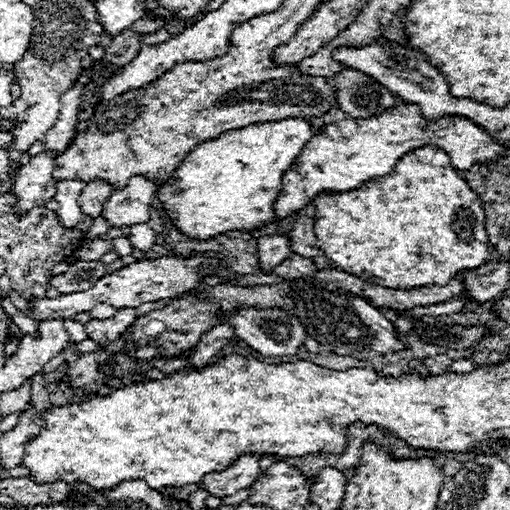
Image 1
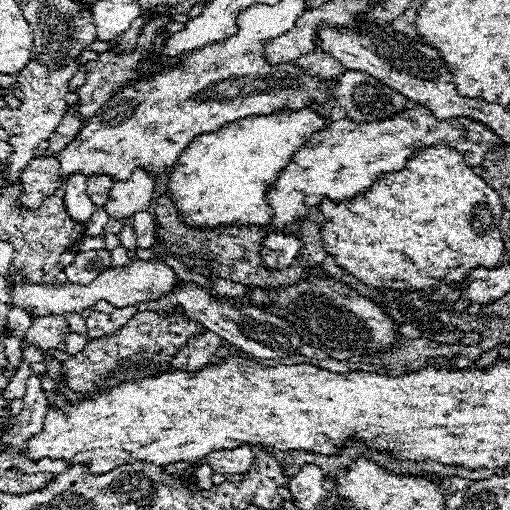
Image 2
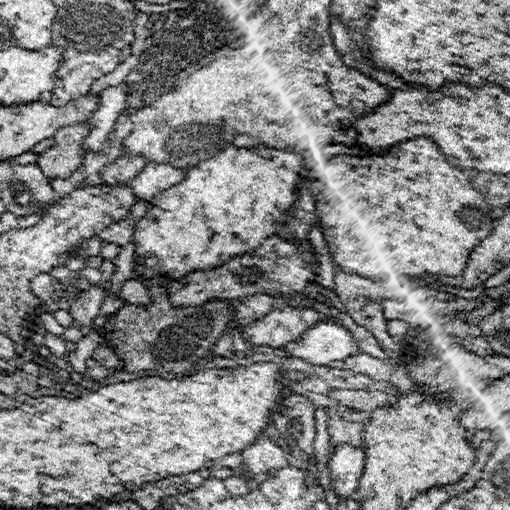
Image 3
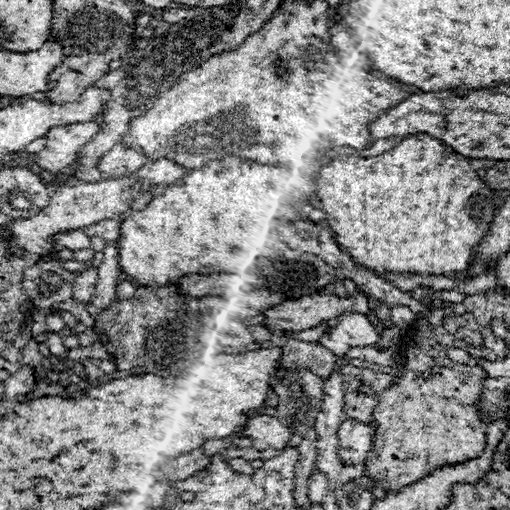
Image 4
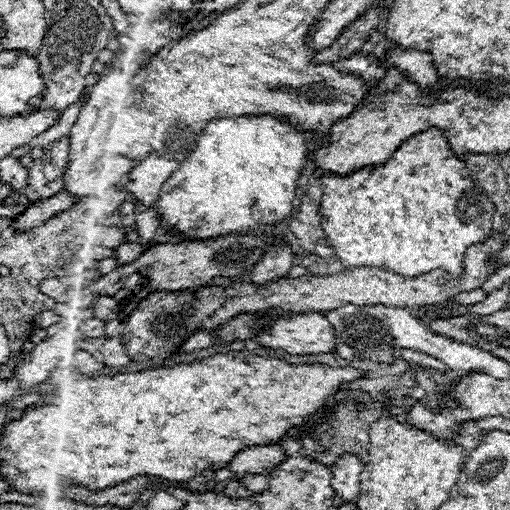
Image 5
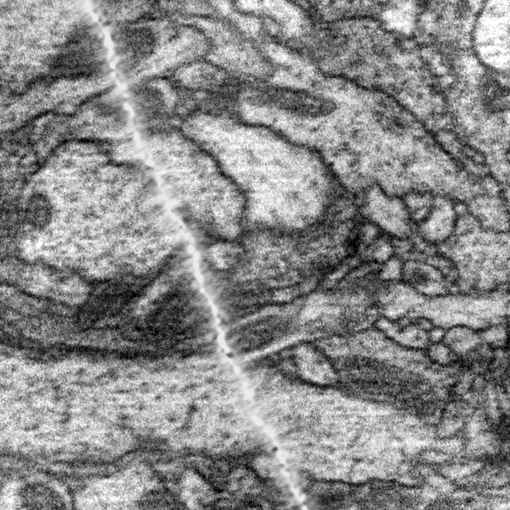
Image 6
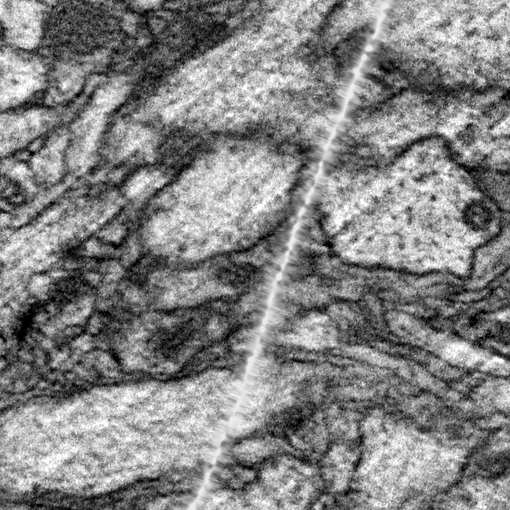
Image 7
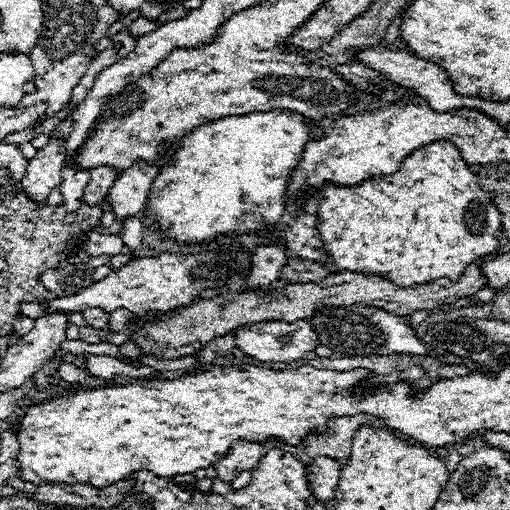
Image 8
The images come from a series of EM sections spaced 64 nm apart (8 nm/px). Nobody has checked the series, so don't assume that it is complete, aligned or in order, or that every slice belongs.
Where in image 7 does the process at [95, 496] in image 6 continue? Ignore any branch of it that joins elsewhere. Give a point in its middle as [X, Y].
[397, 457]

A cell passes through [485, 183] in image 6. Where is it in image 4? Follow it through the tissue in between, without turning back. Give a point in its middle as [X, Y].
[63, 142]

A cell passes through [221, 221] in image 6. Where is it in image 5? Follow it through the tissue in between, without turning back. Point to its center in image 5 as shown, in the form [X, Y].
[474, 123]

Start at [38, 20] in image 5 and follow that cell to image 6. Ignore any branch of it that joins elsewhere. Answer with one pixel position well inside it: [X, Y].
[509, 34]

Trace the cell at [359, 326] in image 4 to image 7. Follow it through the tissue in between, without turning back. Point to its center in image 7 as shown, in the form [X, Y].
[316, 332]

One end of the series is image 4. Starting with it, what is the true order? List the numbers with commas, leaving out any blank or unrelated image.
4, 3, 7, 5, 8, 1, 2, 6

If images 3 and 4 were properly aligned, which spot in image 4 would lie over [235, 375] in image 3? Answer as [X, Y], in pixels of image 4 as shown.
[244, 359]

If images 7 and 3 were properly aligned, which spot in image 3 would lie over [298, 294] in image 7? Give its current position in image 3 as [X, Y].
[300, 304]

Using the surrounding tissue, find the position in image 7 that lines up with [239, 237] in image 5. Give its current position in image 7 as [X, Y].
[228, 255]

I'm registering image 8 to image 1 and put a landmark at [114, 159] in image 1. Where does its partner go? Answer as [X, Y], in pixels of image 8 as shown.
[115, 149]

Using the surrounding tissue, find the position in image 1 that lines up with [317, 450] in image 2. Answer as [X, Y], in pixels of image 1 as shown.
[332, 454]

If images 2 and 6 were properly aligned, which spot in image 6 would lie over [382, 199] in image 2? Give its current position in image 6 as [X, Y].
[131, 193]

